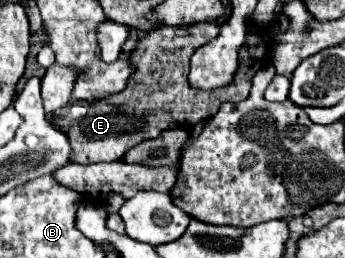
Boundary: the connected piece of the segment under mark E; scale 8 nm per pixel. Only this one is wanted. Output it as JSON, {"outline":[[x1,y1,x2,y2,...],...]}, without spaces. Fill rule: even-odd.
{"outline":[[162,26,150,34,146,34,140,44,128,54,132,66,144,72,144,80,150,84,136,82,138,78,130,78,124,92,106,96,104,100,96,100,96,104,66,104,60,108,62,112,54,114,52,124,58,126,72,144,72,162,78,164,92,164,92,162,112,162,120,160,124,152,142,140,156,138,162,130,168,128,182,128,186,124,196,124,200,120,212,118,224,102,238,102,244,100,252,86,252,76,260,66,264,66,270,58,254,60,252,70,236,72,234,82,218,88,214,92,194,90,188,84,188,70,190,70,190,56,192,52,212,40,218,30,174,30]]}

